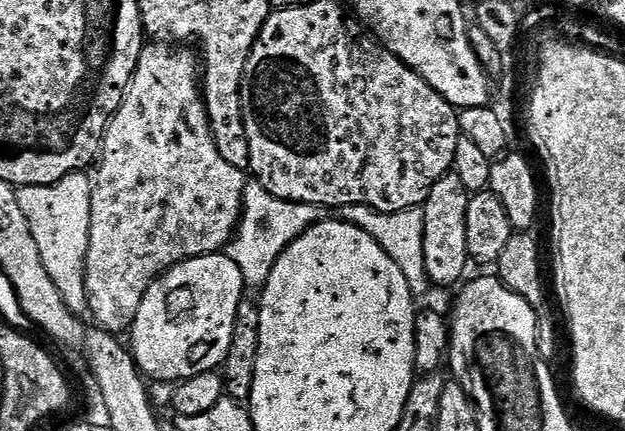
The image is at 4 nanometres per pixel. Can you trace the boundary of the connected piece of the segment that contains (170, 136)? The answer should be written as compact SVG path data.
M175 44L144 45L121 108L113 115L107 126L107 131L103 134L101 153L97 159L97 165L94 167L94 170L96 170L95 174L93 173L93 185L91 187L89 252L85 264L87 310L99 321L96 323L102 329L116 336L122 335L122 330L123 333L130 331L137 316L137 308L141 308L141 300L145 296L145 292L153 285L160 274L176 266L178 262L226 251L239 226L239 220L243 212L243 190L246 188L248 179L245 177L244 171L233 168L233 164L229 164L229 160L225 160L217 148L215 137L211 134L211 124L207 120L207 108L201 93L201 62L196 51L194 54L193 51L187 49L191 48L180 48Z

